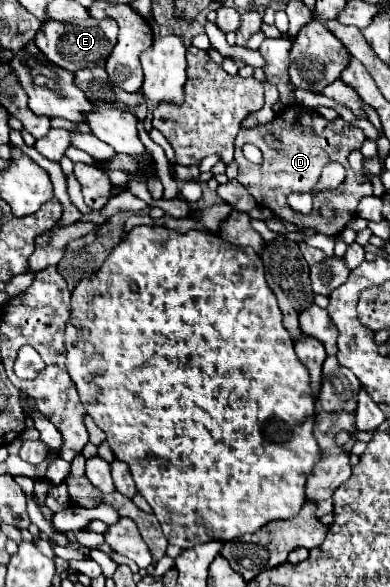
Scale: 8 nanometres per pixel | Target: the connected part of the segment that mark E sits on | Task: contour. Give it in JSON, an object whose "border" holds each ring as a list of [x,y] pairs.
{"border":[[[88,17],[84,21],[46,21],[42,23],[40,31],[34,37],[34,45],[44,53],[48,61],[52,61],[58,67],[64,67],[68,71],[76,71],[78,65],[86,63],[96,63],[104,65],[112,47],[116,45],[116,35],[118,35],[118,25],[112,19],[94,19]]]}

